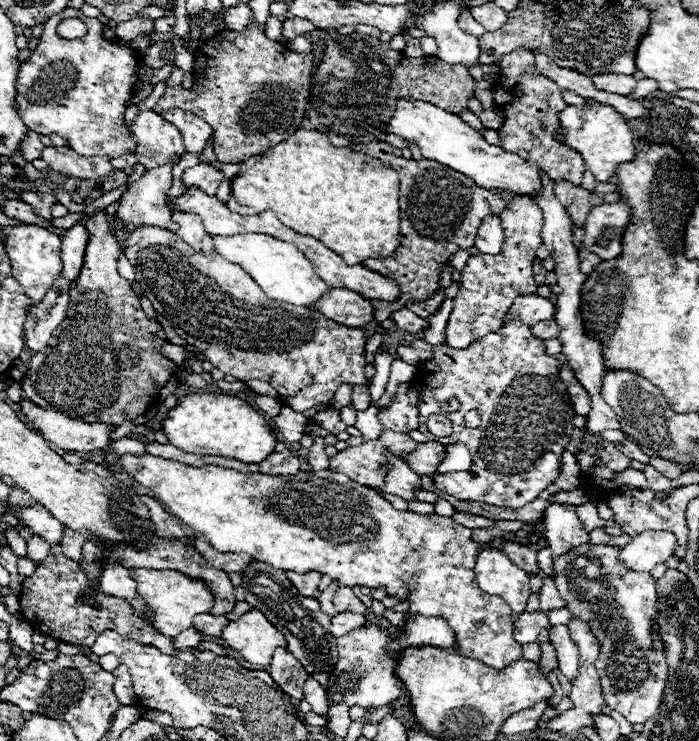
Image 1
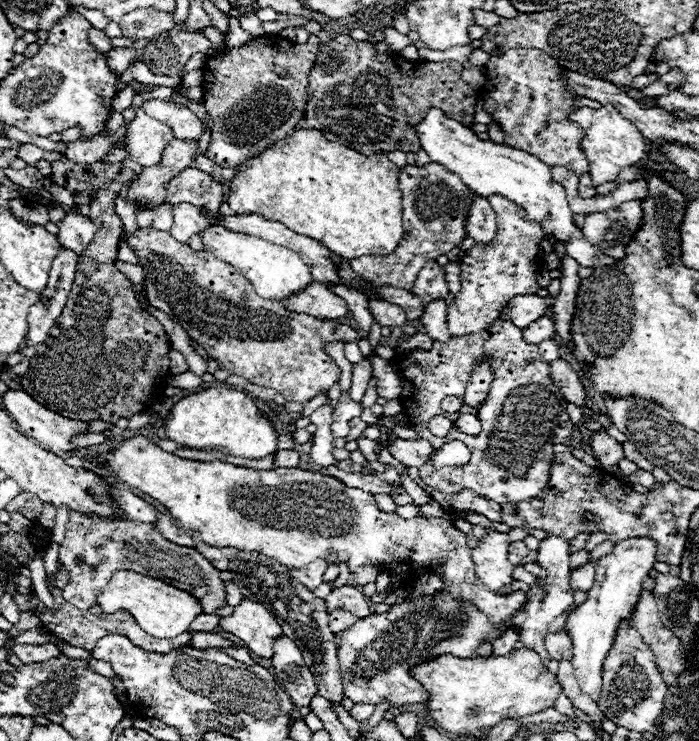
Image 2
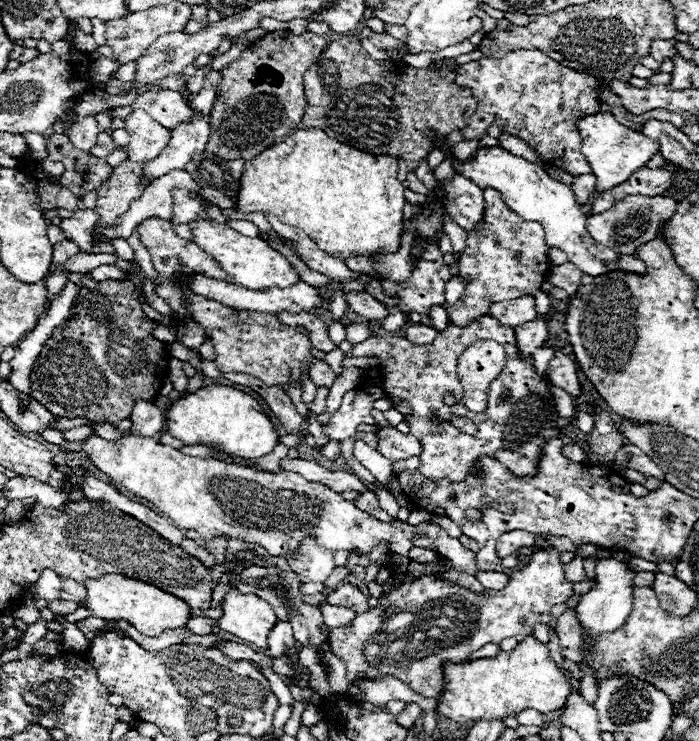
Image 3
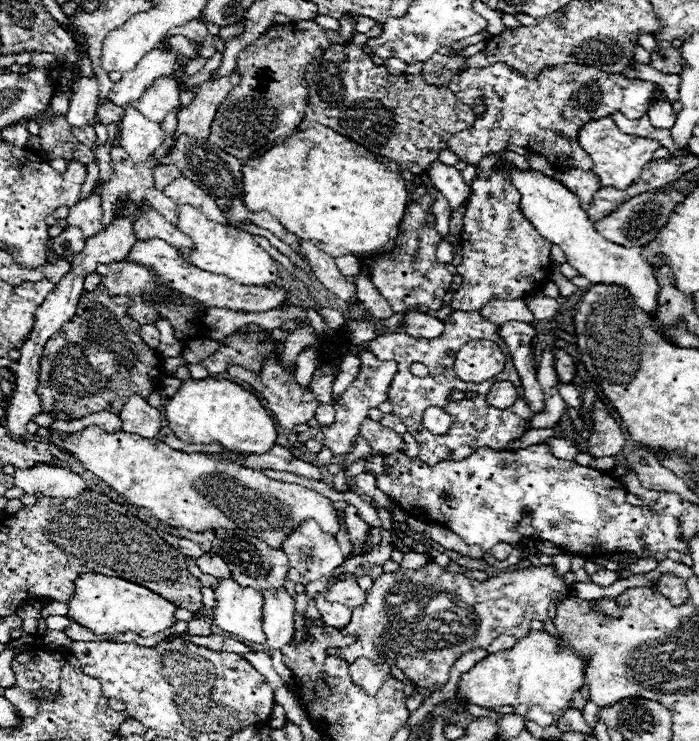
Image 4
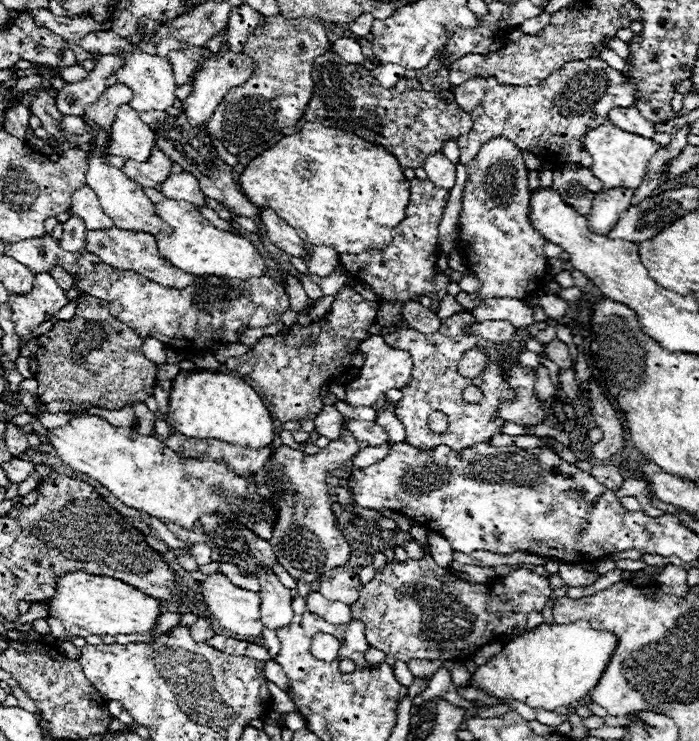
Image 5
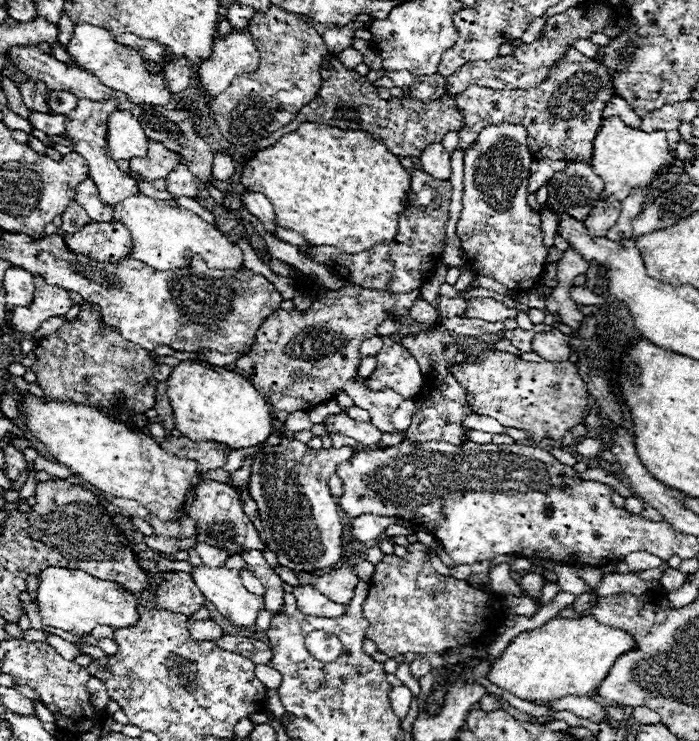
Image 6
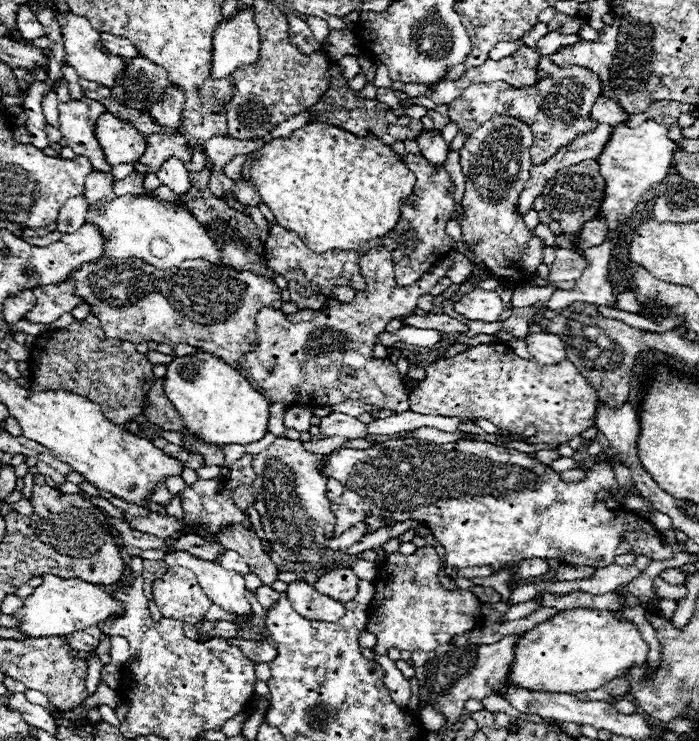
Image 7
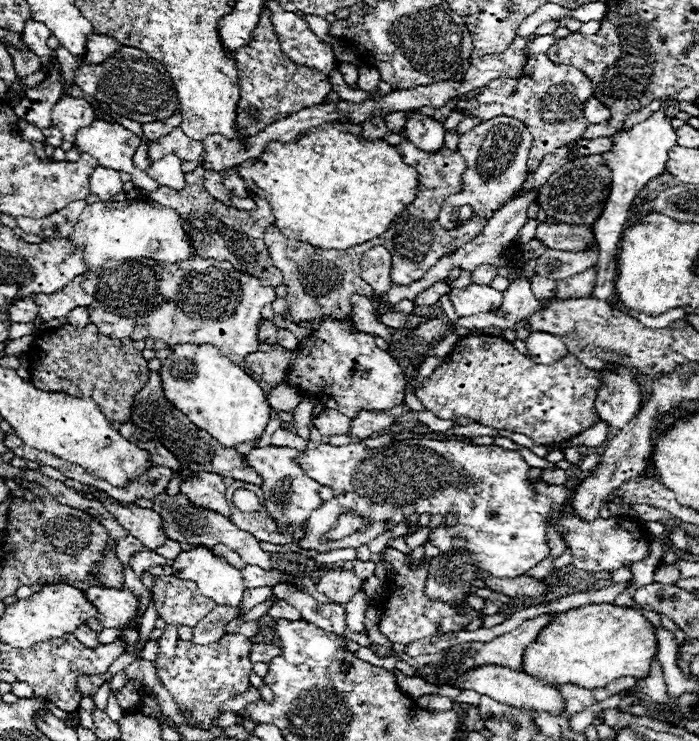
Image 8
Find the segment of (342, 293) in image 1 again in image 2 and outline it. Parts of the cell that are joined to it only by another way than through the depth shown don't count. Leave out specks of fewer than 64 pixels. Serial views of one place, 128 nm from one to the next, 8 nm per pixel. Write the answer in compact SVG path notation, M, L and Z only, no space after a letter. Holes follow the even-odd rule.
M320 282L308 284L308 288L304 288L304 292L298 292L294 296L284 298L282 304L290 312L304 312L304 314L310 314L316 318L336 320L336 318L342 318L348 314L346 302L340 296L332 294Z

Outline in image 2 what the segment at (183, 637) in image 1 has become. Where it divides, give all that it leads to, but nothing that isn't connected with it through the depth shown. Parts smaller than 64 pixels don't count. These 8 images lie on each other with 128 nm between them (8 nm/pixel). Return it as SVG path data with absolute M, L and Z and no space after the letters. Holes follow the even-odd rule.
M194 632L194 638L192 638L192 648L206 650L206 648L230 648L230 646L240 648L236 642L226 640L214 632Z

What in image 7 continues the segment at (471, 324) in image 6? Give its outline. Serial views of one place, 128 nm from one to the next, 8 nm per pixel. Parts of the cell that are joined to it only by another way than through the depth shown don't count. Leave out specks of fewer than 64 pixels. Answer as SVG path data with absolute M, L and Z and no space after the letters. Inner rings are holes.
M428 312L424 316L418 314L410 314L410 316L400 316L402 324L406 326L414 326L414 328L434 328L434 330L442 330L442 332L466 332L466 324L450 318L448 314L438 314L438 312Z

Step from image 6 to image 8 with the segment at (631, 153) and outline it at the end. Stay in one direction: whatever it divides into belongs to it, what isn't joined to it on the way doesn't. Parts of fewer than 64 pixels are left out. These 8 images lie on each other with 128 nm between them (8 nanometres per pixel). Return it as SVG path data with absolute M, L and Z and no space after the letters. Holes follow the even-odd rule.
M658 110L654 112L646 122L640 122L632 126L628 132L618 132L614 136L614 146L610 152L602 154L608 162L608 168L612 172L612 188L608 196L608 204L600 218L592 224L592 232L596 236L596 250L598 250L598 262L596 262L596 282L592 296L606 300L610 306L616 304L616 292L614 292L614 280L616 280L616 252L622 238L622 232L626 228L626 218L630 212L630 204L636 198L636 194L656 176L664 174L666 160L670 148L676 146L676 130L670 124L670 118Z

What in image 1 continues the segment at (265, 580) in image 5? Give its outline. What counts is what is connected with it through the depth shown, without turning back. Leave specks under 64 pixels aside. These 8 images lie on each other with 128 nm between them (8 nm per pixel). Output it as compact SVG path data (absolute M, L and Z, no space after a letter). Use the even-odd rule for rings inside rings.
M276 648L268 672L282 692L296 700L304 700L304 682L308 680L308 672L288 648Z

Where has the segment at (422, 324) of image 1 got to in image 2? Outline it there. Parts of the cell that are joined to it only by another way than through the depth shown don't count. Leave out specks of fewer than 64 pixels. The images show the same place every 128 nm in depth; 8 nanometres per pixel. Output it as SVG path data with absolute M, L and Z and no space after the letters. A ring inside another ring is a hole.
M368 300L370 306L370 314L376 322L380 322L382 326L392 326L392 328L400 328L404 326L406 314L402 308L396 308L396 304L388 304L384 300Z

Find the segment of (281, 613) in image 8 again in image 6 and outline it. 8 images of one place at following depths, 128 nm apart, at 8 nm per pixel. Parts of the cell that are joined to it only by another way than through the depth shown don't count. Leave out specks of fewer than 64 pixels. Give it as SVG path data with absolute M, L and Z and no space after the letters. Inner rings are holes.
M240 570L240 576L242 576L242 584L244 584L250 592L256 592L256 596L264 596L264 586L252 576L252 572Z

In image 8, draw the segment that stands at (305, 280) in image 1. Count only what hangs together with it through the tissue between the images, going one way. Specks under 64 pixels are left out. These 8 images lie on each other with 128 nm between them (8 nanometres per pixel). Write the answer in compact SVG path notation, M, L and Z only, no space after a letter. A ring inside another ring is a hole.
M108 202L90 204L80 214L72 236L68 236L76 248L84 252L86 270L102 268L106 260L126 260L126 258L152 258L156 262L174 264L192 258L192 248L184 236L182 220L170 208L146 202Z

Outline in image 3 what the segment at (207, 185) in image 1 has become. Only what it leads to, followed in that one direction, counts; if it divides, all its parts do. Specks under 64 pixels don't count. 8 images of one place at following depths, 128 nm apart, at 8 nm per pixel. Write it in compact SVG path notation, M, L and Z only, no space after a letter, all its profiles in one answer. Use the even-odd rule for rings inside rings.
M172 170L170 174L156 178L152 184L148 184L148 188L144 190L144 196L140 196L140 200L132 200L132 208L128 208L124 216L120 216L120 220L116 220L116 224L110 228L98 228L98 234L102 234L106 242L112 242L116 238L128 240L136 224L140 224L142 220L154 218L154 216L168 220L172 216L174 188L188 188L192 196L196 194L200 196L200 188L192 180L192 176L188 176L188 172ZM230 220L228 224L245 236L258 237L260 234L259 229L253 223L246 220Z

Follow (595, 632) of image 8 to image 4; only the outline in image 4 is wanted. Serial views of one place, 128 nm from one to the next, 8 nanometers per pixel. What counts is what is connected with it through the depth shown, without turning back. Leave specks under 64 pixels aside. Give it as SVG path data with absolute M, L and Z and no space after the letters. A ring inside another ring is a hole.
M530 632L528 636L516 640L516 644L504 652L488 654L484 660L480 660L472 670L464 672L458 682L458 694L462 702L470 702L482 708L494 708L494 706L542 706L546 712L560 712L566 710L572 702L572 694L584 686L584 660L574 654L572 648L568 648L560 636L550 636L548 632Z

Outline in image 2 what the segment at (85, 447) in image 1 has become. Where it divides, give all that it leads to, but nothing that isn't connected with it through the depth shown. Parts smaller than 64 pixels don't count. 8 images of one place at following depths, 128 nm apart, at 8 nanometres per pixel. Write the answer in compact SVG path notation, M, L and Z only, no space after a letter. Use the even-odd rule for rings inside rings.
M10 388L2 396L2 404L8 416L18 424L20 432L40 440L50 452L70 452L70 438L74 434L82 434L86 428L86 424L82 424L80 420L68 420L48 408L42 408L24 390Z

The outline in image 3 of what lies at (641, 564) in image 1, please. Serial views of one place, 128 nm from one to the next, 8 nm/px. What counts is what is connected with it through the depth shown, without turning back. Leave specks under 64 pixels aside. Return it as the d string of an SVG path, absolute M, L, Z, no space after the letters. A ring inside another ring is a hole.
M616 552L612 558L604 558L596 562L596 584L592 586L590 592L582 594L578 606L576 606L576 614L578 620L584 624L584 628L592 634L598 632L612 632L620 626L624 626L626 618L630 616L630 608L632 608L632 578L636 572L628 570L626 560L632 554L628 552ZM580 664L580 668L582 668L582 696L590 702L590 704L594 704L594 700L596 700L596 682L594 682L594 672L592 672L592 668L588 668L588 666L584 666L584 664Z

